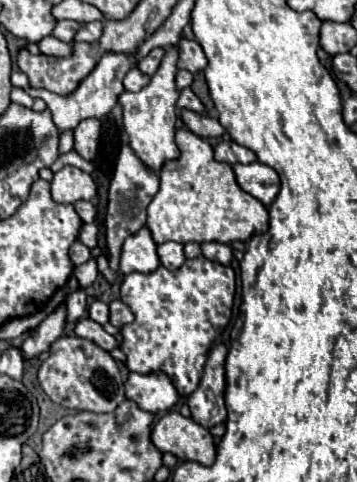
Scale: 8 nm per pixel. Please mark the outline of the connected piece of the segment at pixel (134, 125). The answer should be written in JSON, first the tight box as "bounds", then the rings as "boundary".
{"bounds":[118,46,178,172],"boundary":[[[172,46],[164,52],[164,58],[160,62],[160,68],[150,78],[148,86],[144,86],[140,92],[122,92],[118,102],[122,106],[122,122],[124,130],[130,136],[130,146],[134,148],[136,156],[150,164],[156,172],[162,170],[162,164],[168,160],[178,158],[178,146],[174,142],[174,122],[176,122],[176,100],[178,100],[178,88],[174,84],[174,76],[178,72],[178,48]]]}

